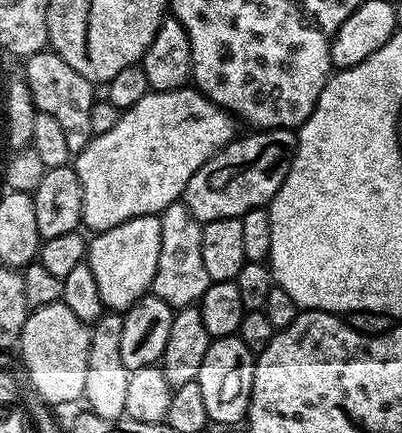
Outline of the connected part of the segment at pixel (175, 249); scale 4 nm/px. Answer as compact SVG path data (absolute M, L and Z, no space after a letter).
M182 201L169 205L160 212L158 218L162 229L162 245L158 249L158 269L154 273L151 294L166 301L166 305L174 309L199 304L213 282L202 261L202 224Z

